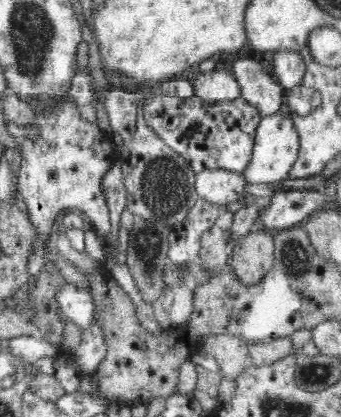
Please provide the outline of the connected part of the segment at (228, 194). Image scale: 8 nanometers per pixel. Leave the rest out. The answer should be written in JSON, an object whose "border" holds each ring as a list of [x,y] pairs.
{"border":[[[221,168],[203,170],[194,175],[198,197],[220,208],[233,201],[243,200],[245,178]]]}

